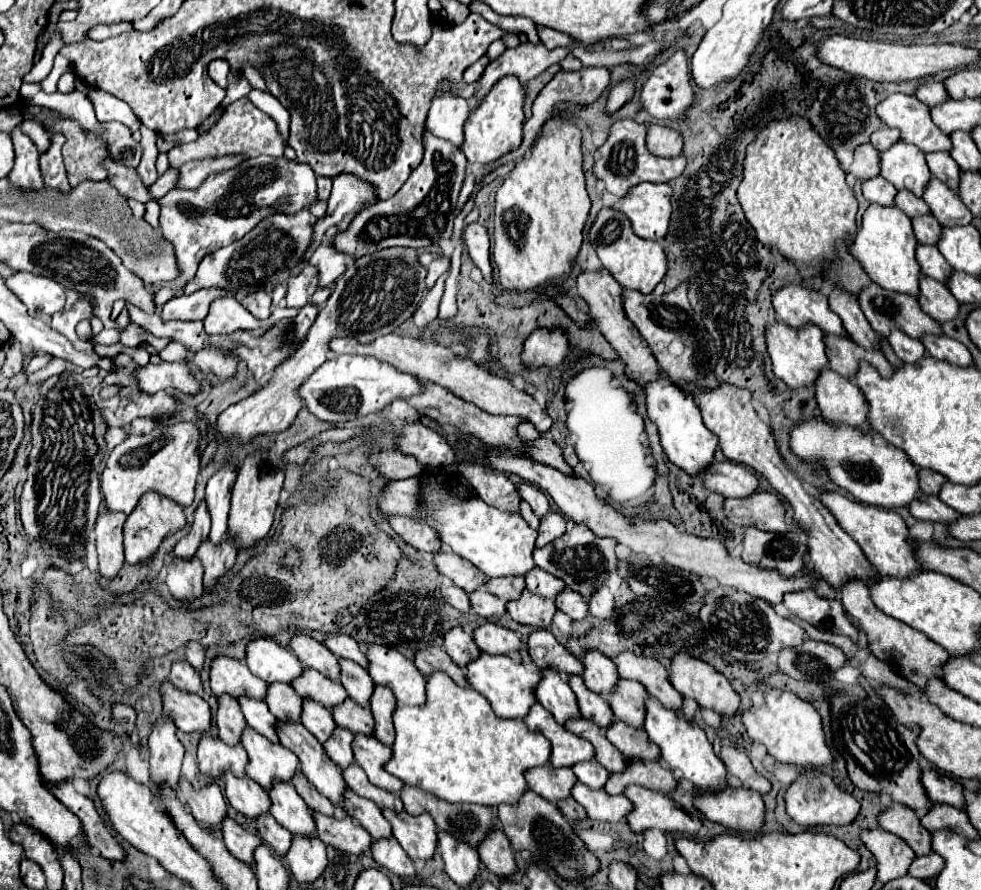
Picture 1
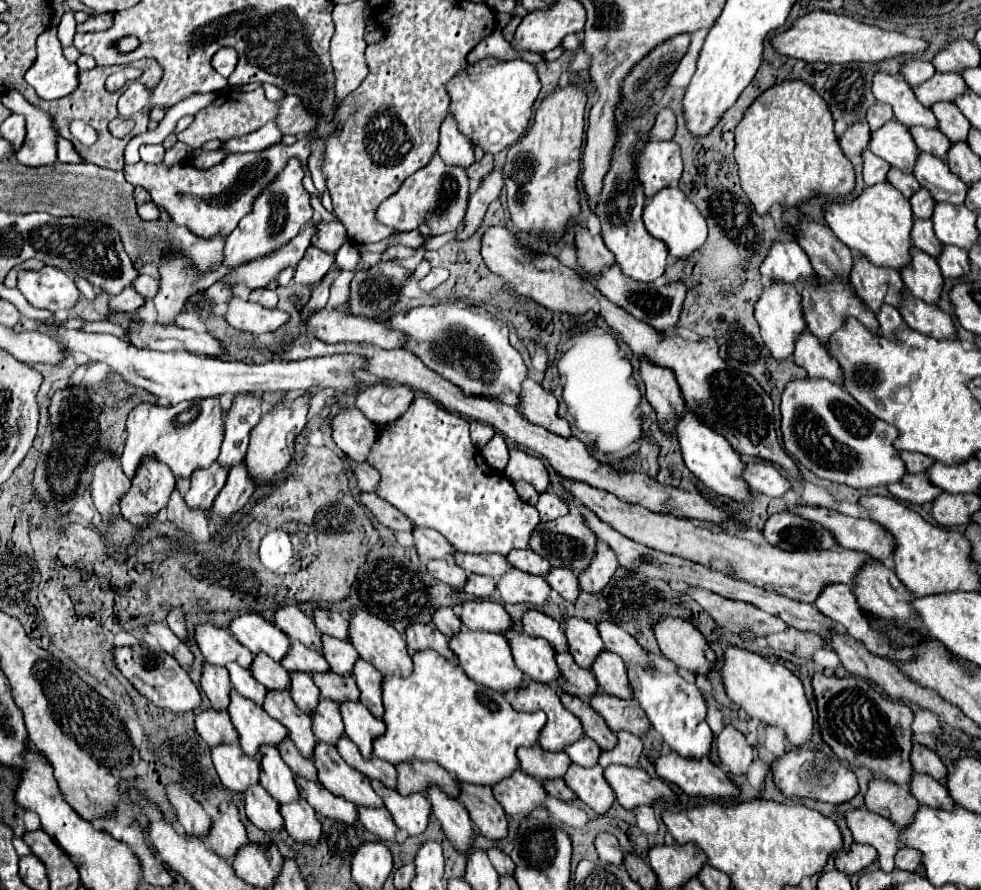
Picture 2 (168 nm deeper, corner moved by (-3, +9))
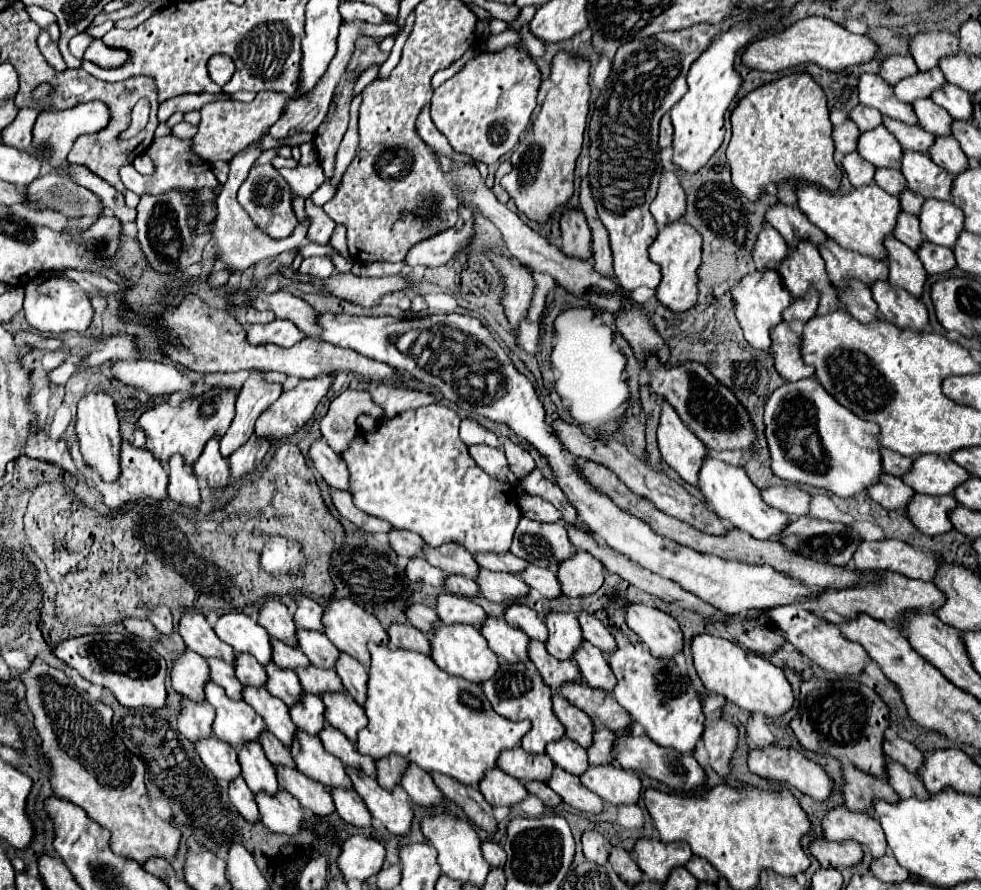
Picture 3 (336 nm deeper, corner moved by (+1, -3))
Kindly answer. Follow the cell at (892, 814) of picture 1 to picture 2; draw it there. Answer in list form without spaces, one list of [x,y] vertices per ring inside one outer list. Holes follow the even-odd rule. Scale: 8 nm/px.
[[[873,777],[869,781],[869,789],[865,793],[865,807],[891,819],[897,827],[909,825],[913,813],[917,811],[917,805],[917,799],[909,793],[907,787],[895,785],[881,777]]]

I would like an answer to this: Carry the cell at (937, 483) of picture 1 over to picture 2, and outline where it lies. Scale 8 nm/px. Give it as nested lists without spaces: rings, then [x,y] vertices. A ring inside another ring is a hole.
[[[901,451],[901,459],[905,463],[907,473],[925,473],[929,465],[933,465],[931,457],[925,457],[923,453],[911,453],[911,451]]]

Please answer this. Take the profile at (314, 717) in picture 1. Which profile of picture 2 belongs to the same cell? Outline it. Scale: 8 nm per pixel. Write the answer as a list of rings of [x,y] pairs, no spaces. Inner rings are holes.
[[[293,671],[291,673],[291,687],[289,693],[295,701],[295,705],[305,711],[305,713],[313,713],[313,709],[317,707],[319,701],[319,689],[313,683],[309,673],[301,673],[301,671]]]

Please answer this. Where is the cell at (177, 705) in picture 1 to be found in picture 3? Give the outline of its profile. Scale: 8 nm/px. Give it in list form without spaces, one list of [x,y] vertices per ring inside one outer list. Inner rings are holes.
[[[93,633],[63,641],[61,645],[57,645],[53,653],[61,661],[65,661],[71,669],[79,671],[79,675],[89,683],[109,687],[123,707],[153,707],[153,709],[167,707],[165,659],[153,647],[149,647],[145,641],[133,635]]]

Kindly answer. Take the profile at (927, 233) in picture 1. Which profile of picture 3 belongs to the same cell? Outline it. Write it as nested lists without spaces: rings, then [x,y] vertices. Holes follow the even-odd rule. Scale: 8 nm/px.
[[[905,189],[905,191],[899,195],[899,201],[901,201],[901,209],[903,209],[905,213],[919,217],[919,213],[921,213],[921,205],[923,205],[925,199],[923,199],[921,195],[911,193],[909,189]]]

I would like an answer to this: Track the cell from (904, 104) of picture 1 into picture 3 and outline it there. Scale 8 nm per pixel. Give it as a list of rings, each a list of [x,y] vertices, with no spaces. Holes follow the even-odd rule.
[[[879,75],[859,77],[859,101],[867,107],[879,109],[885,117],[903,121],[907,125],[917,125],[917,115],[913,113],[913,107],[897,101],[893,87],[887,85]]]

